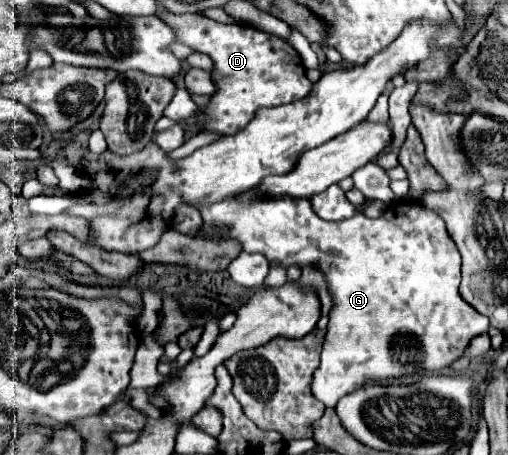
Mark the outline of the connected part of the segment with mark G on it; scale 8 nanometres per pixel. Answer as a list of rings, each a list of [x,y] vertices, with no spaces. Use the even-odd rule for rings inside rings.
[[[256,188],[248,192],[228,196],[222,202],[200,208],[204,226],[226,228],[224,234],[240,240],[242,251],[264,252],[272,266],[292,266],[292,264],[318,264],[330,284],[330,294],[334,298],[334,310],[330,312],[330,324],[324,340],[322,362],[312,376],[312,396],[320,400],[326,408],[334,408],[342,396],[360,388],[360,384],[378,382],[392,376],[402,376],[406,372],[428,368],[442,370],[450,366],[458,356],[466,352],[468,342],[488,330],[488,318],[480,316],[468,302],[458,296],[460,286],[460,252],[454,240],[446,232],[444,220],[432,210],[412,208],[409,202],[397,204],[386,210],[380,218],[368,218],[356,214],[344,222],[326,222],[318,218],[310,206],[308,198],[266,198],[260,200]],[[398,336],[412,338],[412,350],[394,350],[394,340]]]

